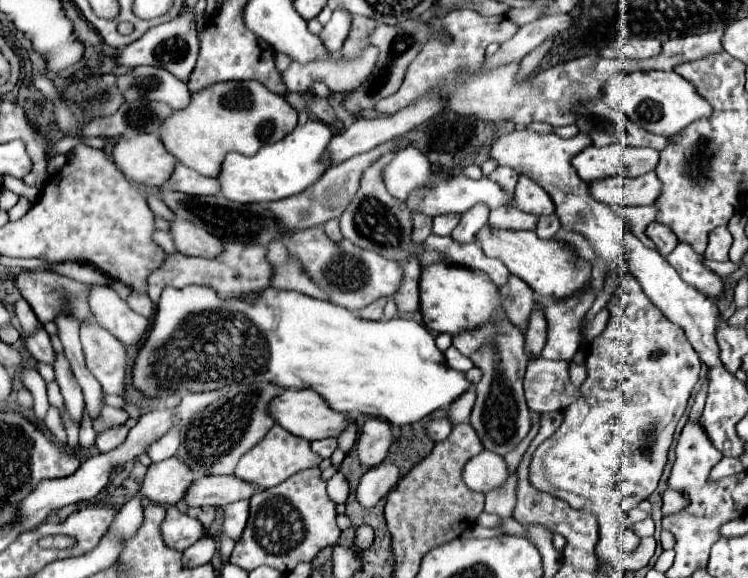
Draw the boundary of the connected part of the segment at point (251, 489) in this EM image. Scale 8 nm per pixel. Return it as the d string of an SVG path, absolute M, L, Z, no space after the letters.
M214 475L196 479L194 485L188 489L184 501L192 507L204 507L204 505L224 507L230 505L232 501L250 499L260 489L262 487L258 487L256 483L238 479L236 475L218 475L218 477Z

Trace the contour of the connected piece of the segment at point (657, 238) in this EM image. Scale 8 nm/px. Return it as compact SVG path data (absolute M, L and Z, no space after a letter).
M656 221L650 223L650 227L646 229L646 235L654 241L654 245L656 245L656 249L662 257L668 257L674 251L676 243L678 243L676 235L672 235L672 231L668 231L668 227L664 227Z

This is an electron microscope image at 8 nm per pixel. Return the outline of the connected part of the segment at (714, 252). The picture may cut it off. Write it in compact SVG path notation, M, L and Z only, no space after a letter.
M726 227L714 229L710 233L710 239L708 239L708 247L706 247L704 257L706 259L712 259L712 261L728 261L730 243L732 243L732 235L730 235L730 231Z

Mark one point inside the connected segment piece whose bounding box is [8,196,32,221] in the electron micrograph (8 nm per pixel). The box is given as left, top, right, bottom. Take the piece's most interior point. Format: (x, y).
(23, 205)

